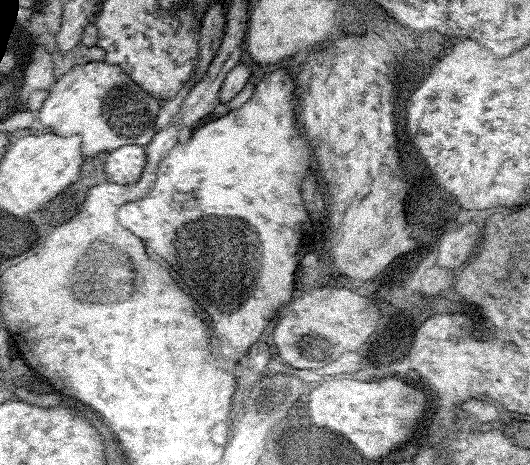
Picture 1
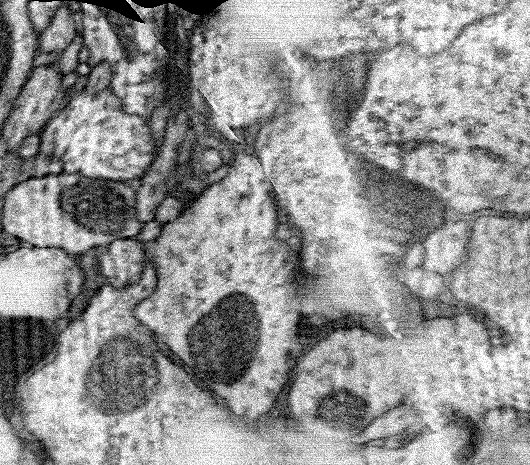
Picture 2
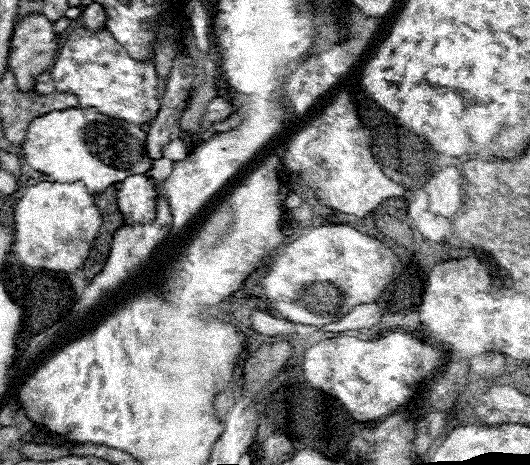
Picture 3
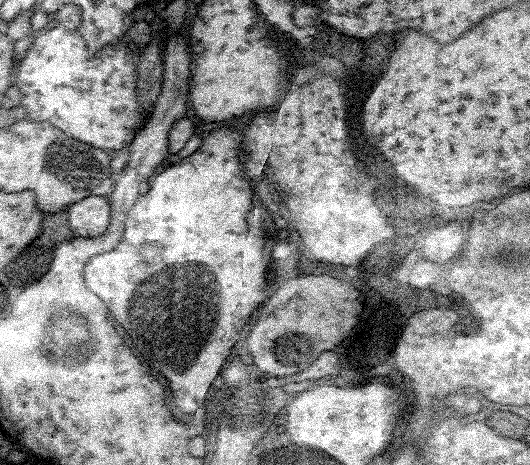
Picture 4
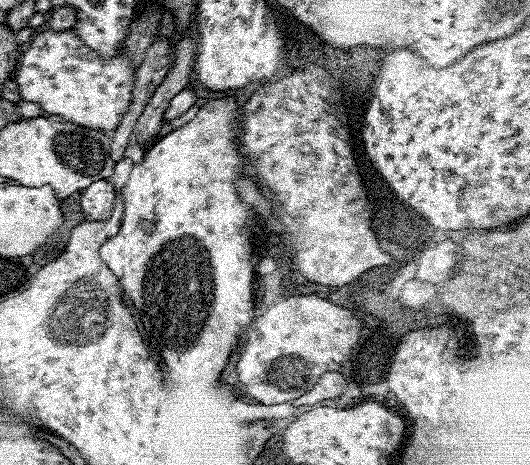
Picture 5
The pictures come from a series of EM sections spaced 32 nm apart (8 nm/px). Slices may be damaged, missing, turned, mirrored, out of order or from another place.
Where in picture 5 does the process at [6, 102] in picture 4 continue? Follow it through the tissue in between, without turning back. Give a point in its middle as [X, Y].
[12, 91]

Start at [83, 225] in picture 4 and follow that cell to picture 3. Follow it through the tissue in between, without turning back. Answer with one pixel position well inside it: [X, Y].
[137, 202]

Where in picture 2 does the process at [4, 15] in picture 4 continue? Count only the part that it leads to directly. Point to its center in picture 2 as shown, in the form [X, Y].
[61, 33]

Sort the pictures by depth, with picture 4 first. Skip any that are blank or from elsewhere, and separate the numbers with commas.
4, 1, 5, 3, 2

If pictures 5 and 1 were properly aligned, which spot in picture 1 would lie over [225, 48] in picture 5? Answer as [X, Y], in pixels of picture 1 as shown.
[273, 13]

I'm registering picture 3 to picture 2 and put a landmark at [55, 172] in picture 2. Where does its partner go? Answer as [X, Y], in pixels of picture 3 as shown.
[75, 106]

